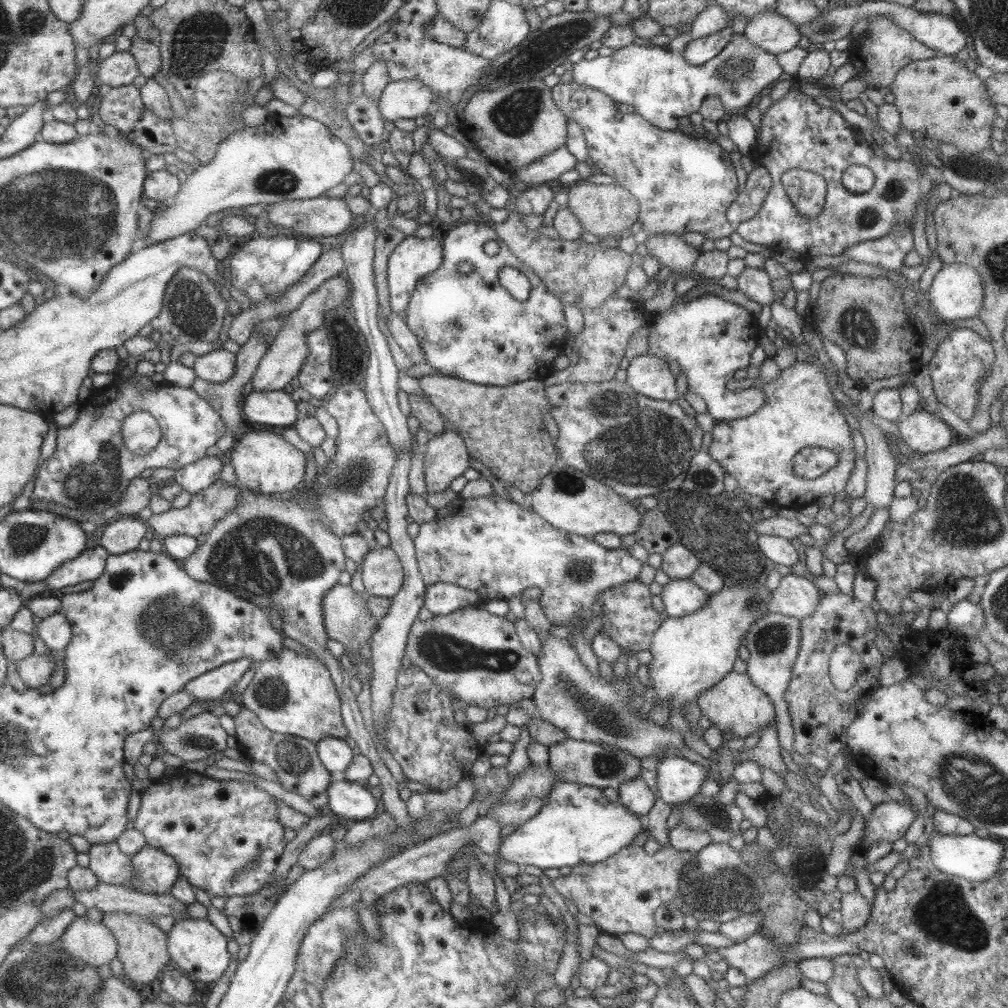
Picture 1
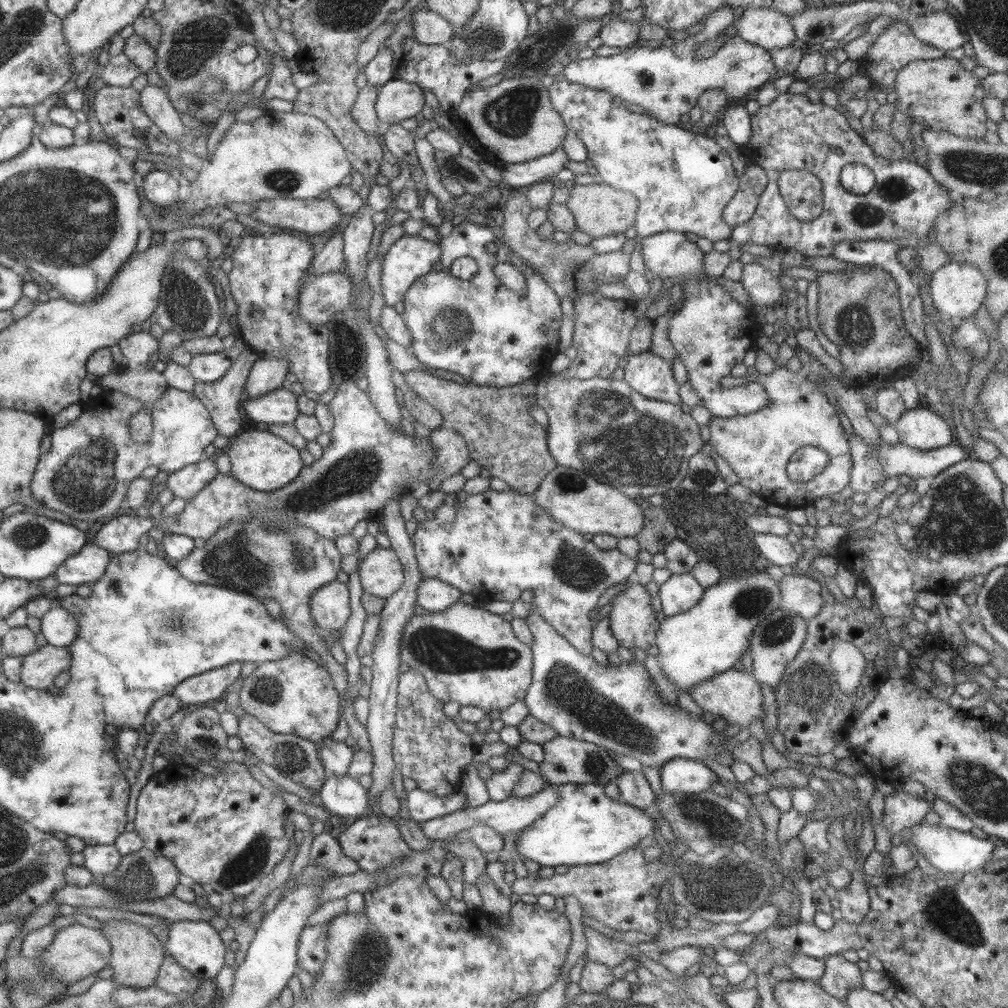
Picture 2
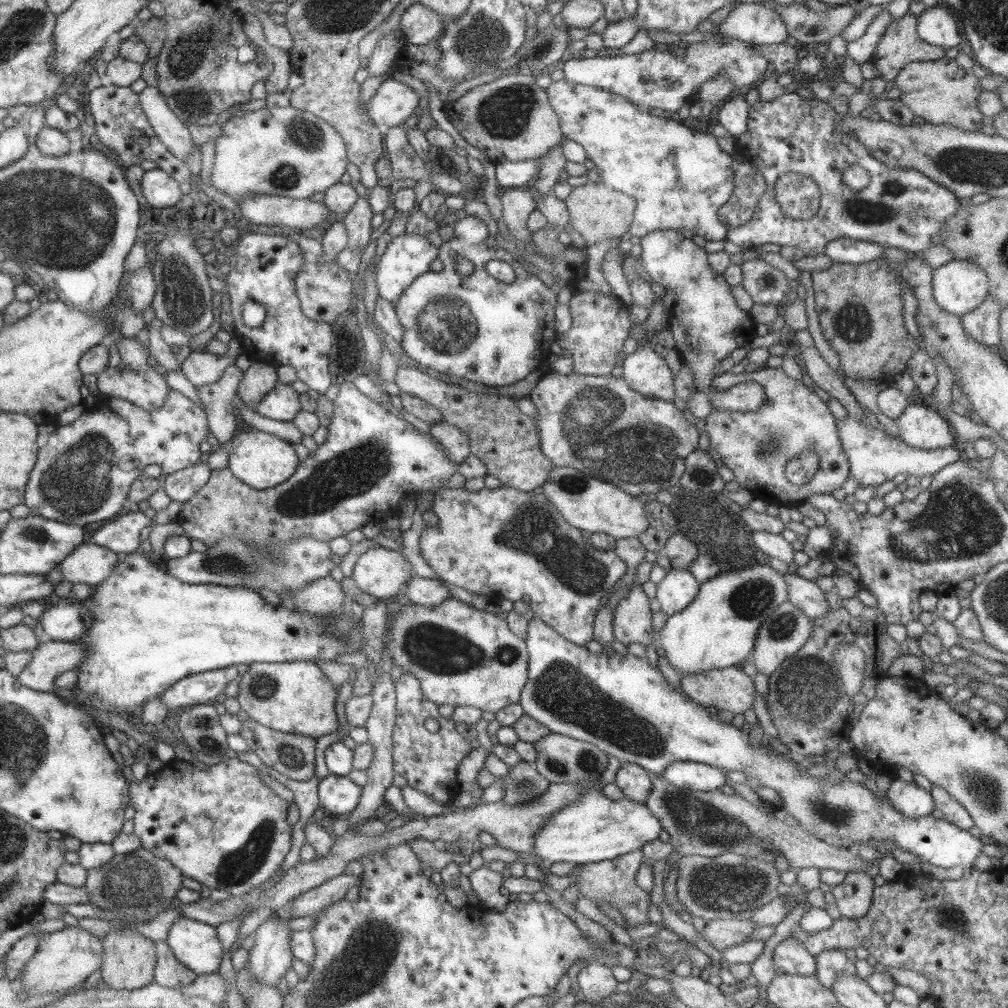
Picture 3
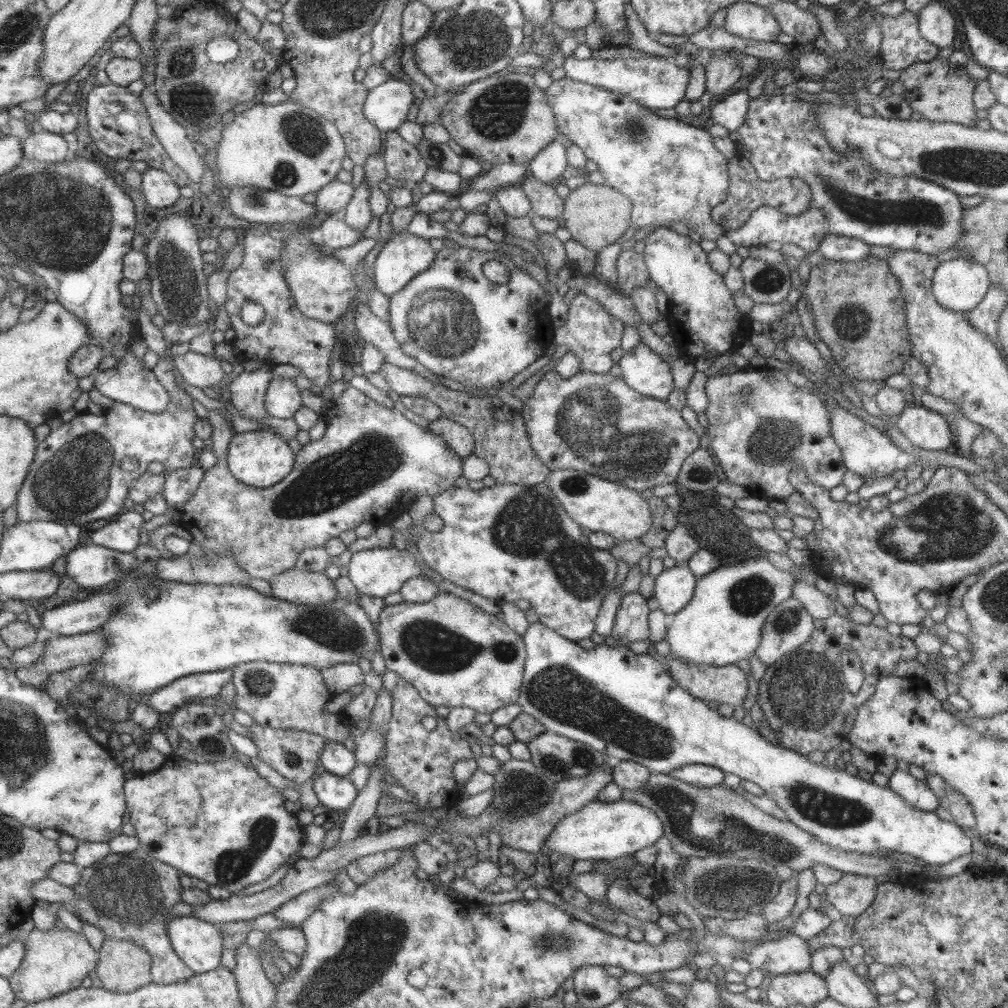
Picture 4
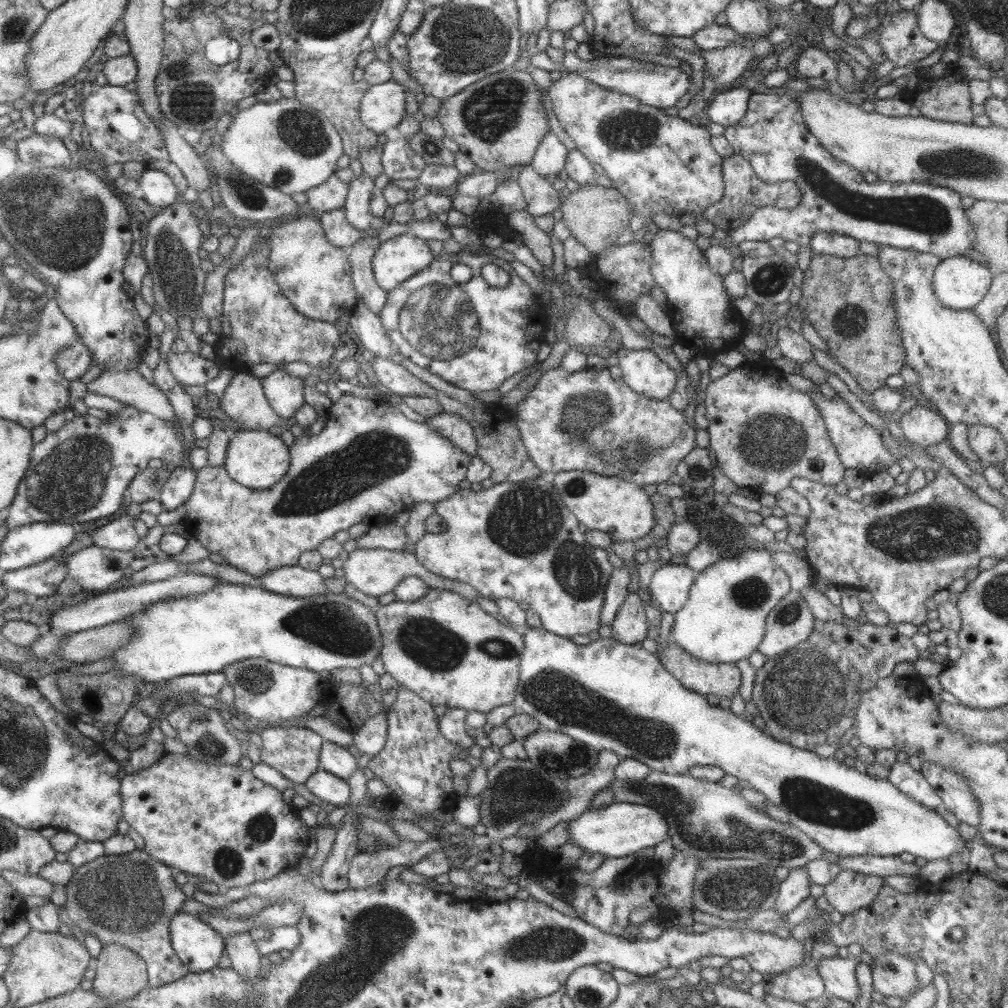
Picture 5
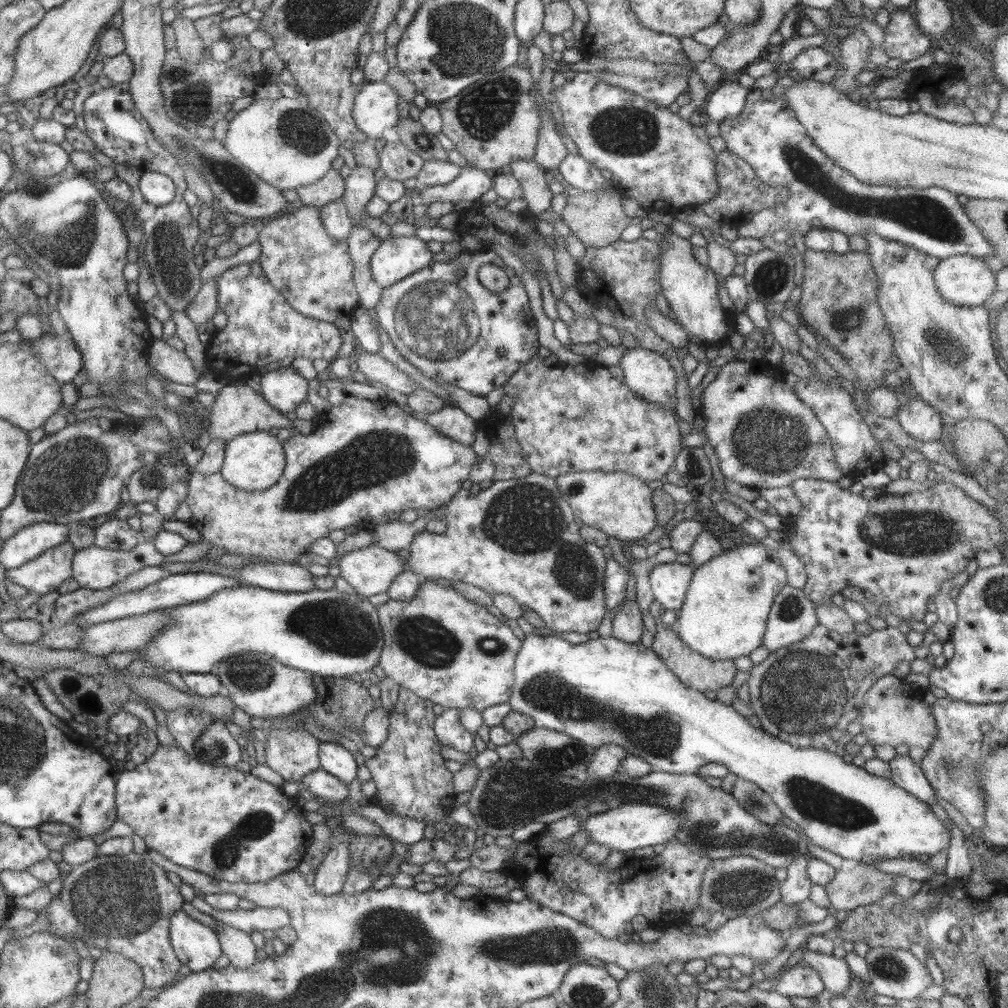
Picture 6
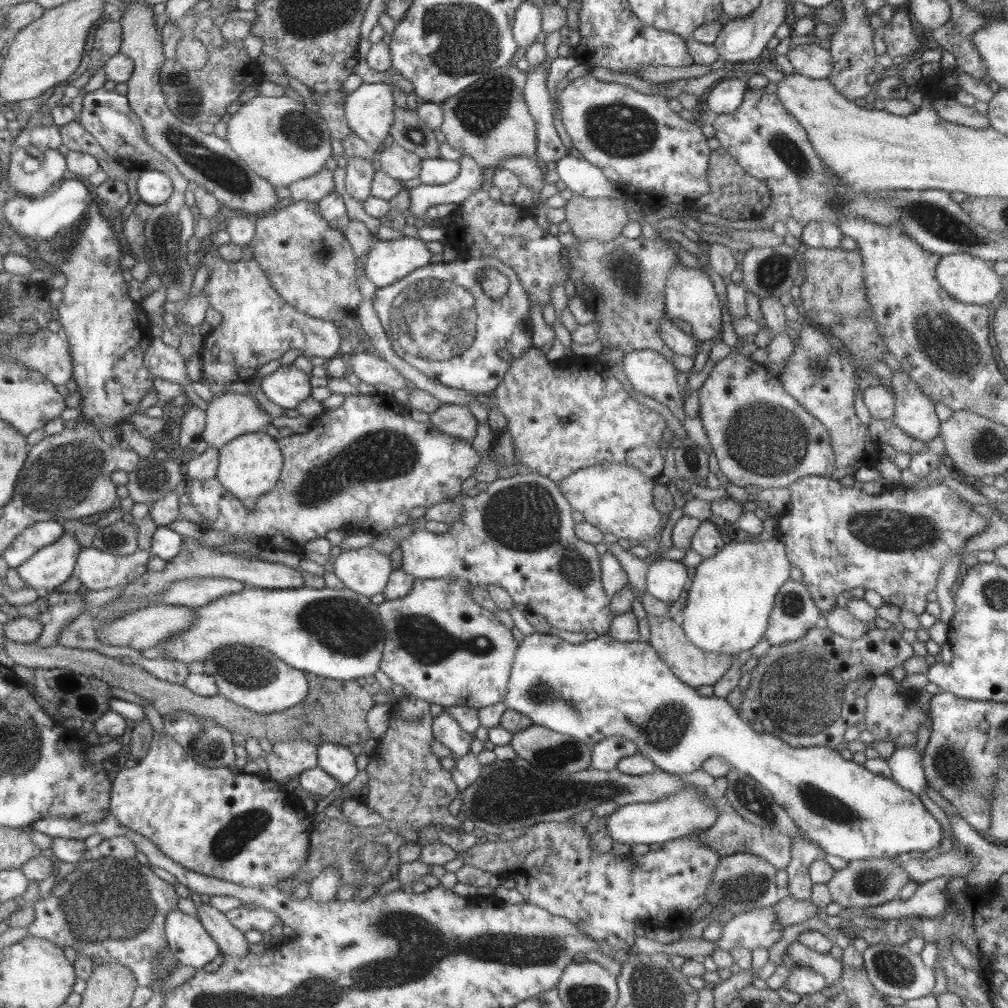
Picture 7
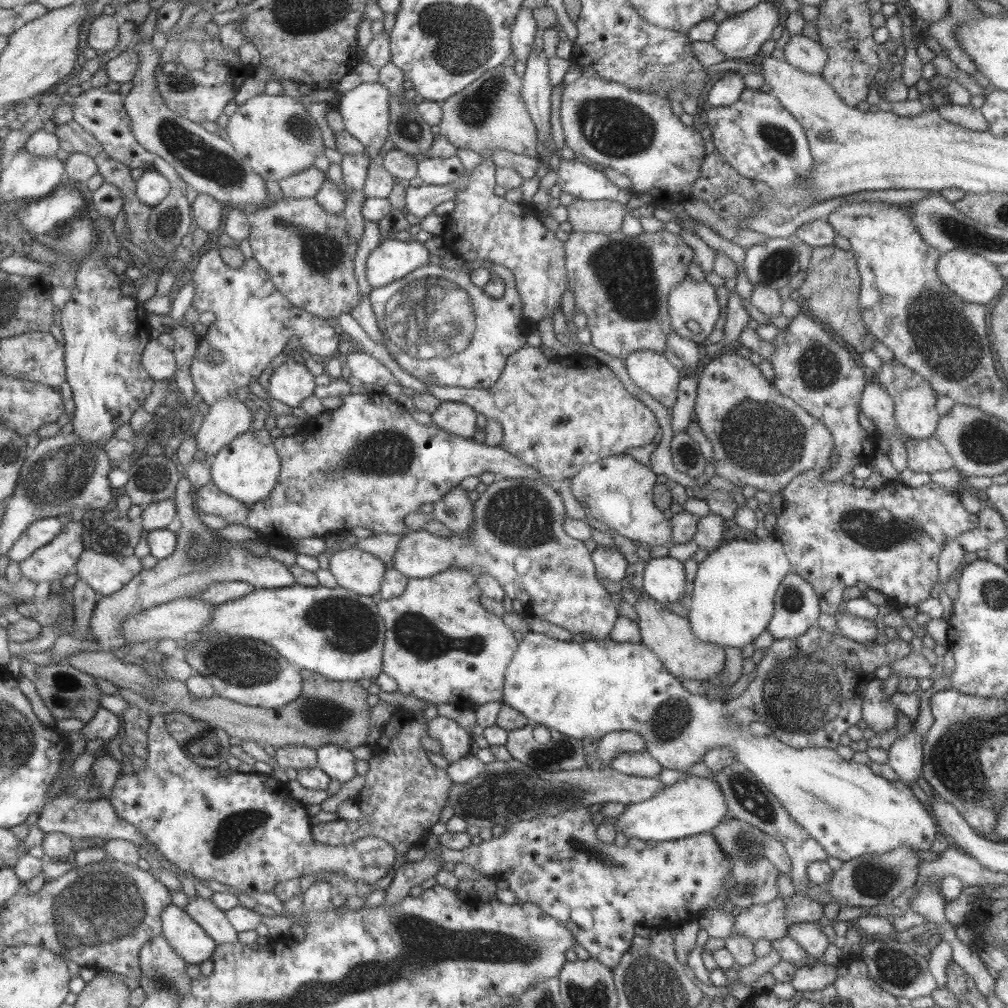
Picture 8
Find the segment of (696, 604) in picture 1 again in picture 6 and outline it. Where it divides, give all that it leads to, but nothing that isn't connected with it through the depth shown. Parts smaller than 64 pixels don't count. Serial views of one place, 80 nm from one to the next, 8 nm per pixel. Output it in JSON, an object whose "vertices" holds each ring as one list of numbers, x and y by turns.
{"vertices":[[674,560,656,564,648,574,654,600,667,610,677,611,684,601,693,572,691,566]]}

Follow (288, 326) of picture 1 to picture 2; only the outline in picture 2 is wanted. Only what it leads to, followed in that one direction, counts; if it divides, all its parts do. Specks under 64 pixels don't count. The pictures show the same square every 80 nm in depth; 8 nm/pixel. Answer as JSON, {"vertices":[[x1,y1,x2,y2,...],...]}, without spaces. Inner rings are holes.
{"vertices":[[343,270,329,271,307,279,298,296,299,318,307,324,325,324,353,302,350,277],[287,355,261,357,253,362,249,376,243,383,243,390,245,390,245,394,248,394,248,399,257,398,286,385,284,378,288,372]]}

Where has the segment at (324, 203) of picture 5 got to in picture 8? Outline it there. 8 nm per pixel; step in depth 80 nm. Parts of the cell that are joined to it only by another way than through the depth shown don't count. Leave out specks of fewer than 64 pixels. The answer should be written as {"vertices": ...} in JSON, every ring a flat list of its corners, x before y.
{"vertices":[[311,166,299,172,277,179,282,196,291,198,313,197,320,189,323,179,327,177,323,171]]}

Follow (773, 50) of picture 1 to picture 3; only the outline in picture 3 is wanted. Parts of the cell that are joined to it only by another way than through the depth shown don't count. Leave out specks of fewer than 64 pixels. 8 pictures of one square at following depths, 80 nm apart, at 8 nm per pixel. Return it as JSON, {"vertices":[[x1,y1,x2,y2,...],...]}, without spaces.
{"vertices":[[735,2,734,8,718,25,718,31,728,40,760,45,774,45,788,37,779,14,759,3]]}

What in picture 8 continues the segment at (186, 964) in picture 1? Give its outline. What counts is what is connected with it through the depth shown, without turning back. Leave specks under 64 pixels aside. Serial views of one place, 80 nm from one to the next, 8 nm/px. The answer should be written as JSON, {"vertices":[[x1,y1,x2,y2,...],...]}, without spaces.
{"vertices":[[173,904,165,906,159,914,162,935,168,945,188,964,209,960,216,942,197,925,182,908]]}

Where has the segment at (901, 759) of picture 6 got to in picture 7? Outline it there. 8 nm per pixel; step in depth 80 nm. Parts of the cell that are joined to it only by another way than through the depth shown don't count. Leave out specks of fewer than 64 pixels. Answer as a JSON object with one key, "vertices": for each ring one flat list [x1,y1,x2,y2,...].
{"vertices":[[915,745,895,747,892,754,885,759,891,769,891,780,917,796,925,792,927,785,921,760,922,754]]}

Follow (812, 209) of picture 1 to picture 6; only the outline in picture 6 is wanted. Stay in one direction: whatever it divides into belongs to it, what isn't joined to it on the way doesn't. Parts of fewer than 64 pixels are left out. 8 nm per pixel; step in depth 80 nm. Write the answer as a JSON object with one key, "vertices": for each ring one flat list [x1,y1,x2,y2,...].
{"vertices":[[727,149,716,153,714,166,715,180,718,191,715,196,702,202,698,208,721,223,738,225,747,222,752,214,763,211,786,199,786,188,773,188,756,177,753,169,741,158]]}

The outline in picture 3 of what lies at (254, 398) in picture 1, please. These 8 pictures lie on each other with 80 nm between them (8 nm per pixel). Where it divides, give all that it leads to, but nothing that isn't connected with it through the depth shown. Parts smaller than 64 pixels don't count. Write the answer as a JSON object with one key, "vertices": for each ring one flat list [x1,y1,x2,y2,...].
{"vertices":[[277,381,275,386,272,386,271,390,268,390,256,404,256,410,253,411,271,420,291,422,301,409,298,393,289,383]]}

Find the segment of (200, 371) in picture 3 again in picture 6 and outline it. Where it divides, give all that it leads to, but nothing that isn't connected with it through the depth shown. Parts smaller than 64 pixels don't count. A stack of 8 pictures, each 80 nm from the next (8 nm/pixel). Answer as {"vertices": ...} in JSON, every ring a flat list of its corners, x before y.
{"vertices":[[161,339,152,340,146,355,146,363,157,376,161,375,171,382,189,386,199,378,195,375,193,365,185,352,171,348]]}

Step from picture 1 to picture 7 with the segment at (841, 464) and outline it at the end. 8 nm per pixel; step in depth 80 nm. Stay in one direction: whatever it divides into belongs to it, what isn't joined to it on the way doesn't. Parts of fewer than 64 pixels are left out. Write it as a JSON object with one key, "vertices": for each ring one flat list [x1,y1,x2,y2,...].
{"vertices":[[731,353,729,356,725,356,725,358,721,358,719,362,715,362,715,366,711,368,709,376,707,376,701,387,698,388,698,418,703,423,703,429,705,429,705,435,707,435,710,448,716,458,719,472,727,478,728,482,737,486,744,487,749,486,749,484,755,484,759,490,763,488,787,488,795,479,807,475,828,477,834,471,835,457,827,430,812,414,809,414,790,394,783,390,778,378,768,374,763,364,757,364,741,353]]}

